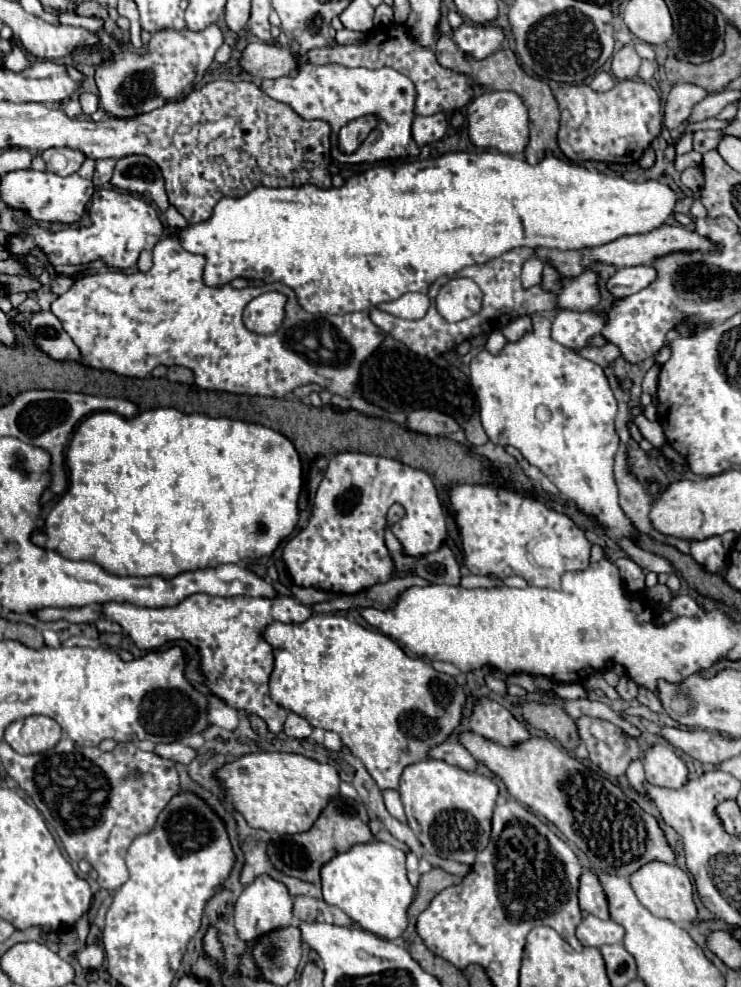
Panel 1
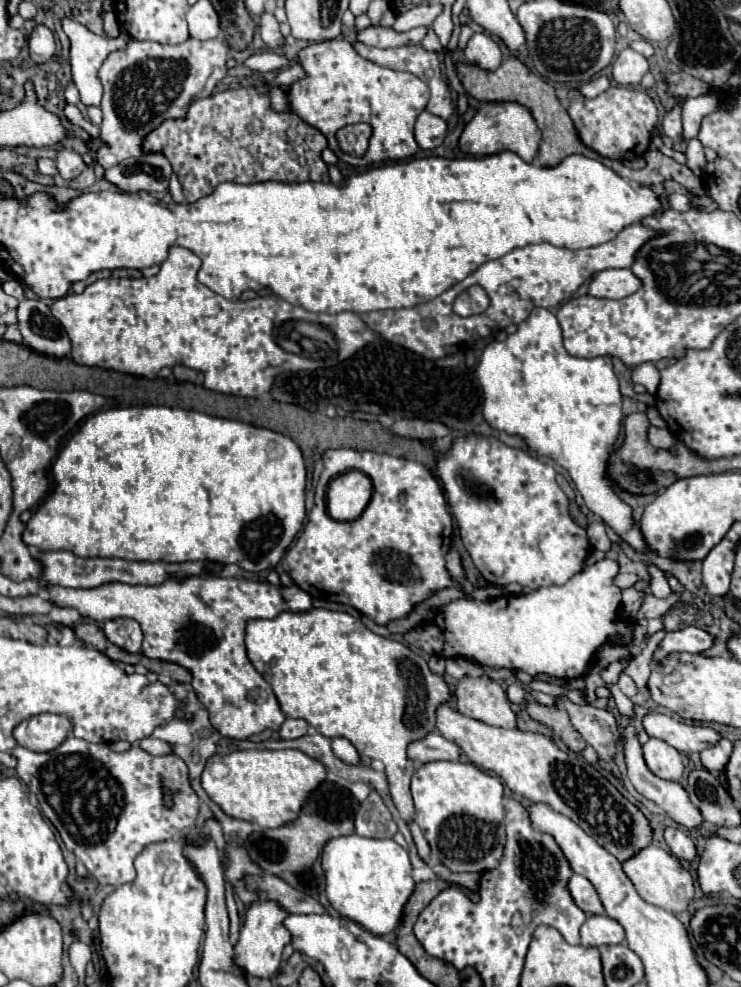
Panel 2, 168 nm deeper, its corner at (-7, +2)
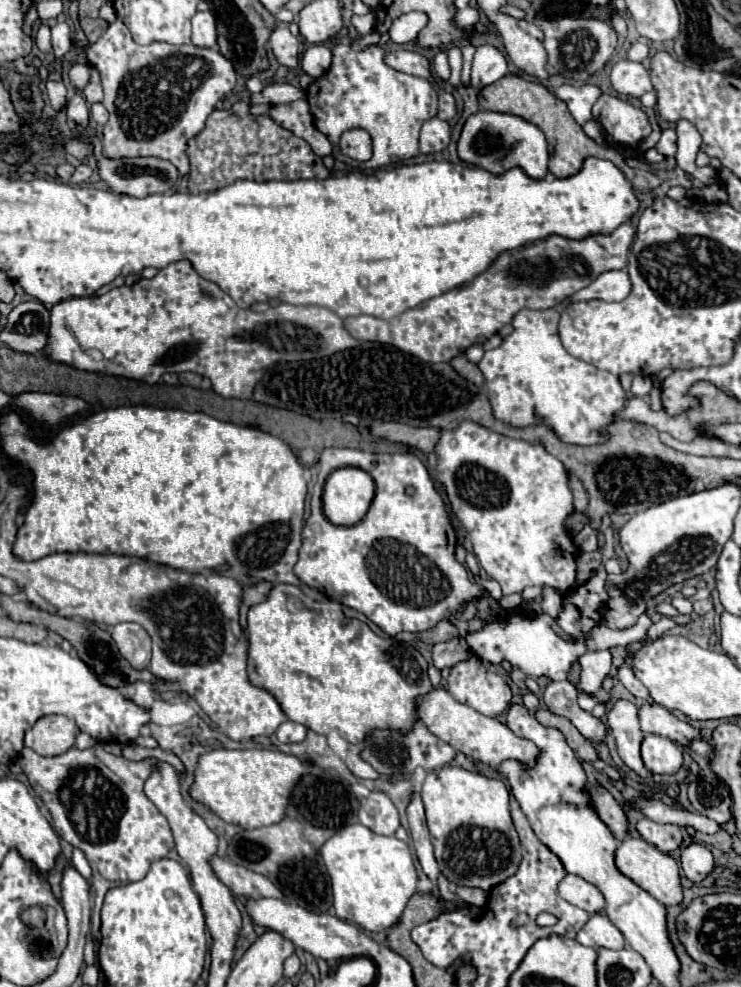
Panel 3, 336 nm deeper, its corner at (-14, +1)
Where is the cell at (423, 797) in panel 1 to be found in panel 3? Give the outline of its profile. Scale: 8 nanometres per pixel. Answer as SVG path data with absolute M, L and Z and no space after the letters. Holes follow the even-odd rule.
M456 766L428 772L422 786L422 802L440 872L456 886L482 888L484 892L514 876L522 846L508 810L508 788L502 780L486 778Z

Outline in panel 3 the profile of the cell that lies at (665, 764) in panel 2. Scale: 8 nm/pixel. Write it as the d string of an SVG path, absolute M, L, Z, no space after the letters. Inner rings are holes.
M656 734L644 736L640 756L644 766L656 774L674 774L684 762L680 748L672 740Z

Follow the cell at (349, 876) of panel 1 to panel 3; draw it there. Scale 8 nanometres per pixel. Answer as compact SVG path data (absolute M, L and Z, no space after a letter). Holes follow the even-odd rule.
M350 824L324 842L320 856L330 874L336 916L368 932L382 932L394 926L416 892L418 874L410 846L396 836L380 836L362 824Z

